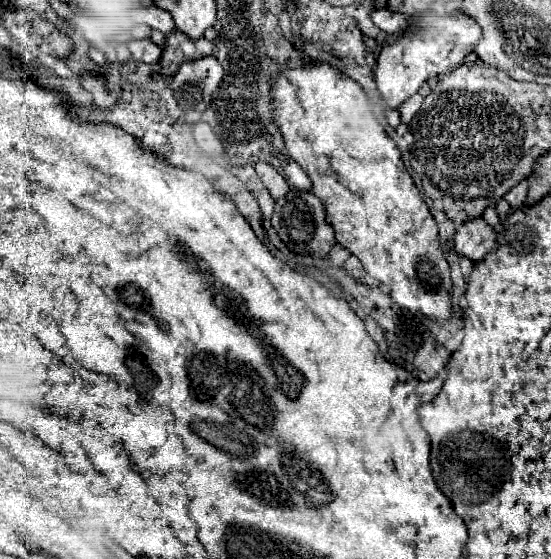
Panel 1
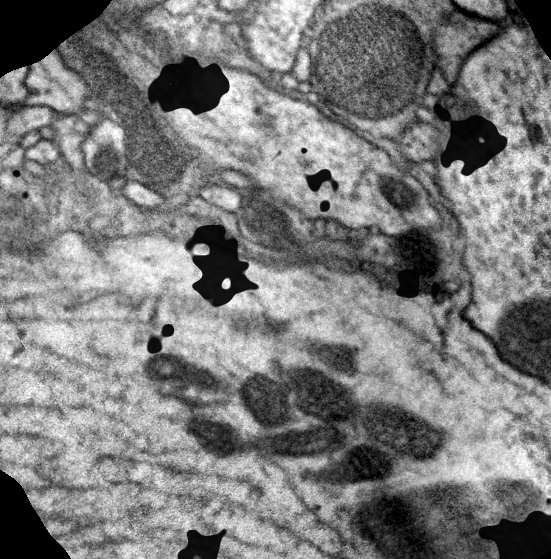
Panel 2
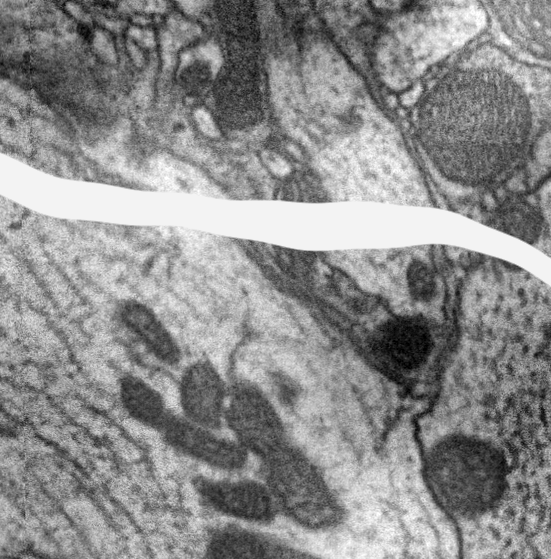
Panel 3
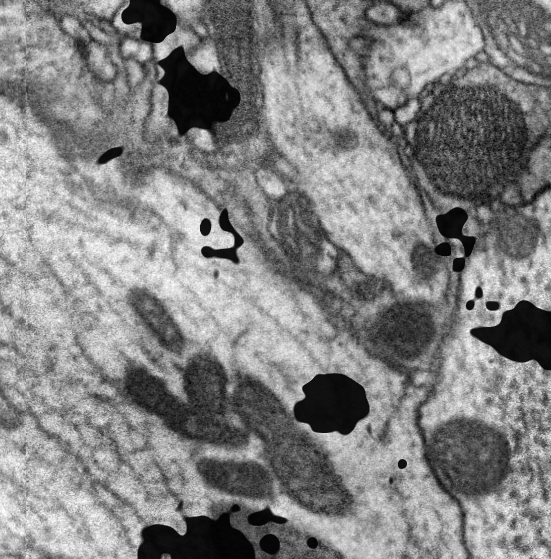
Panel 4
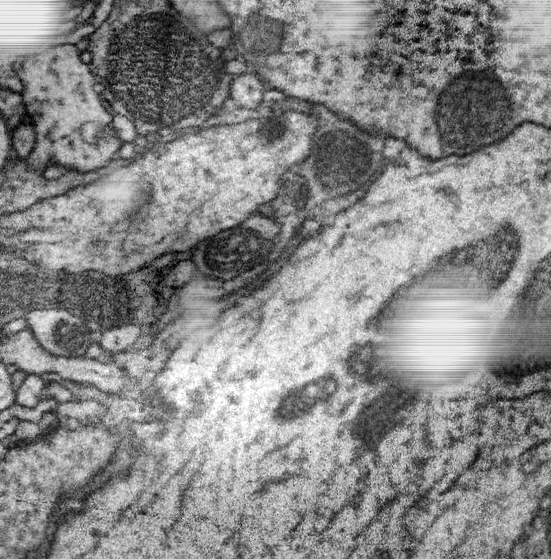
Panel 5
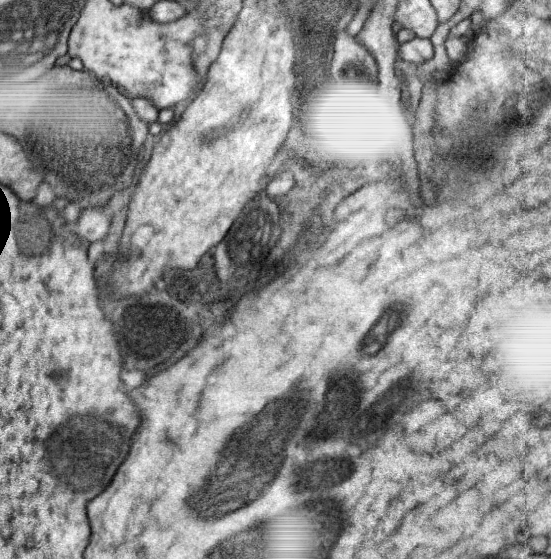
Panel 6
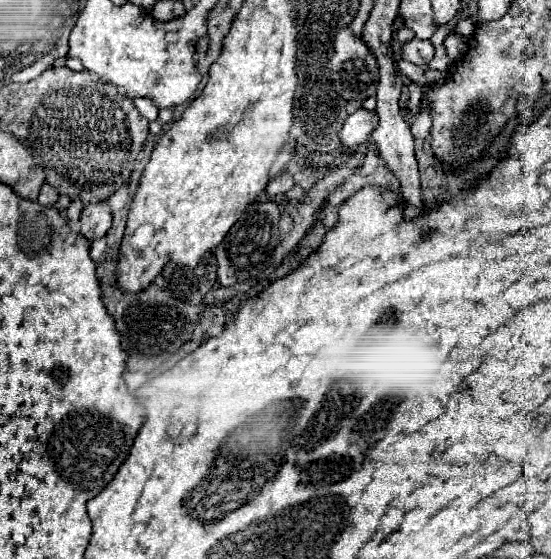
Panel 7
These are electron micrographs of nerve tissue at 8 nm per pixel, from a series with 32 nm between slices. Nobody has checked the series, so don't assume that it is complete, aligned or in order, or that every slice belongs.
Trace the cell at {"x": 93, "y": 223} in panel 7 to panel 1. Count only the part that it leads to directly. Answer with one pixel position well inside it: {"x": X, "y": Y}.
{"x": 475, "y": 239}

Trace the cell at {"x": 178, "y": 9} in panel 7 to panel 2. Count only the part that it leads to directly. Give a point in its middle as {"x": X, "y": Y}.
{"x": 235, "y": 0}

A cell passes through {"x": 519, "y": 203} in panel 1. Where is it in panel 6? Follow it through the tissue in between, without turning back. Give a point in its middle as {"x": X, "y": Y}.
{"x": 44, "y": 197}

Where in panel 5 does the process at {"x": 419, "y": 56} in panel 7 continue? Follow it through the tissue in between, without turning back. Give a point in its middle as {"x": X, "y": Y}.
{"x": 29, "y": 394}

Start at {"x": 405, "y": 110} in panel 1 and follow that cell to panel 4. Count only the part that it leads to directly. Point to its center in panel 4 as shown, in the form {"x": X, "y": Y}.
{"x": 408, "y": 112}

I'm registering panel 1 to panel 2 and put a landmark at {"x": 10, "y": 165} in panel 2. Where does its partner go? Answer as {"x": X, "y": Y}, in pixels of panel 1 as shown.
{"x": 107, "y": 44}

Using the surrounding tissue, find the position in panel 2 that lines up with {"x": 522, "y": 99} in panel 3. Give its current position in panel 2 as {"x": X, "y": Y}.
{"x": 399, "y": 14}

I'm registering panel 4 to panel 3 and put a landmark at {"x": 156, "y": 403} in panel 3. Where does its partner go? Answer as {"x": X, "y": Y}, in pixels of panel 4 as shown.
{"x": 159, "y": 389}

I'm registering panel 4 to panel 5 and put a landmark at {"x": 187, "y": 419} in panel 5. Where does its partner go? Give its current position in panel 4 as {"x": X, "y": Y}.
{"x": 126, "y": 209}

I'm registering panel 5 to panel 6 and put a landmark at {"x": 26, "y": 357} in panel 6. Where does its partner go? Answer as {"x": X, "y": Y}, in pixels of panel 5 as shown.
{"x": 383, "y": 43}

